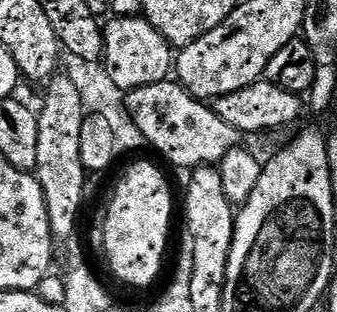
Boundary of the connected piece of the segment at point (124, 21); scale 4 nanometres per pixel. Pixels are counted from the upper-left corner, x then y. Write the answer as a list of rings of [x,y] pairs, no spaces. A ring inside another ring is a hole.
[[[118,16],[113,23],[104,26],[104,65],[106,64],[107,79],[114,81],[116,86],[125,92],[136,91],[139,88],[150,88],[159,84],[174,68],[174,50],[167,39],[142,16]]]

